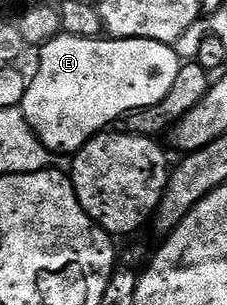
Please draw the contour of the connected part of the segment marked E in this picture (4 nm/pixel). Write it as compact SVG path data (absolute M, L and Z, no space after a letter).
M61 32L38 51L39 67L35 75L30 75L21 107L25 120L29 120L33 132L45 148L57 154L74 156L90 138L114 127L129 112L149 108L149 104L157 104L157 100L168 94L169 88L173 88L173 80L177 80L181 65L175 49L174 45L148 38L78 38Z

